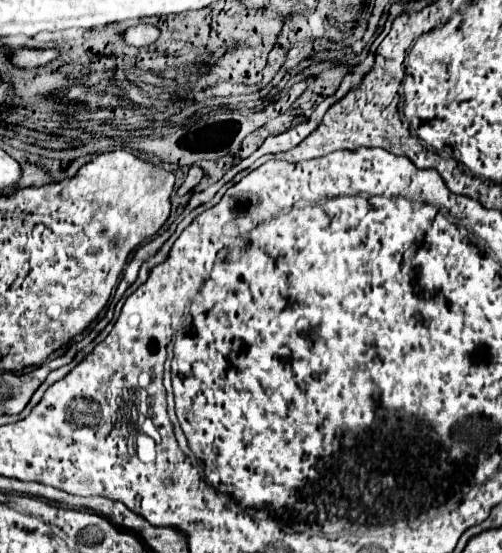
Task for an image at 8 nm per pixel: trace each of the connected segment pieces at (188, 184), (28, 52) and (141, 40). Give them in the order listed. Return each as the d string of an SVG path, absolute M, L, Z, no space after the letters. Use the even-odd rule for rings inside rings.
M192 165L192 167L190 167L190 171L188 171L188 175L186 175L184 183L182 183L182 185L176 191L178 196L191 193L195 189L196 185L200 183L200 179L204 177L202 167L198 167L198 165ZM192 167L196 167L196 169L192 169Z
M18 49L12 57L18 67L38 67L42 63L50 63L58 55L56 49Z
M140 23L136 27L130 27L128 31L124 31L124 41L132 47L144 47L144 45L150 45L152 41L156 41L160 35L160 31L154 27L154 25L146 25L146 23Z

